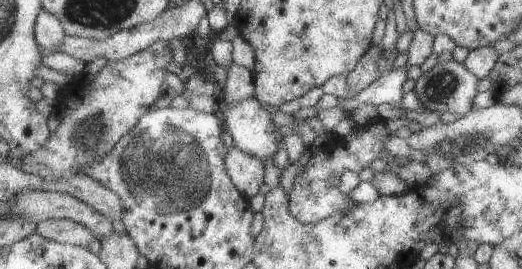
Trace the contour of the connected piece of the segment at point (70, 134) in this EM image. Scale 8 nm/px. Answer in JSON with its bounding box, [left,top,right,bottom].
[21,41,173,179]

